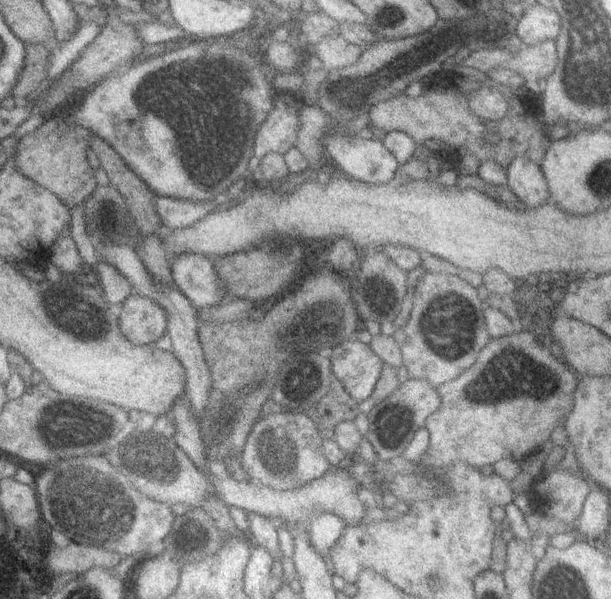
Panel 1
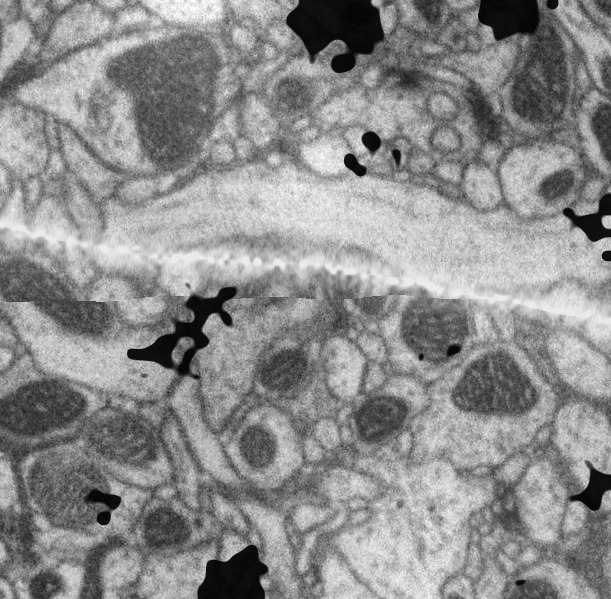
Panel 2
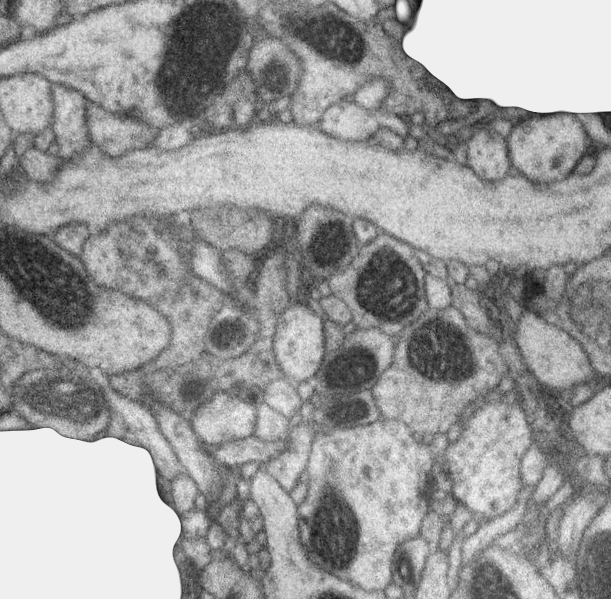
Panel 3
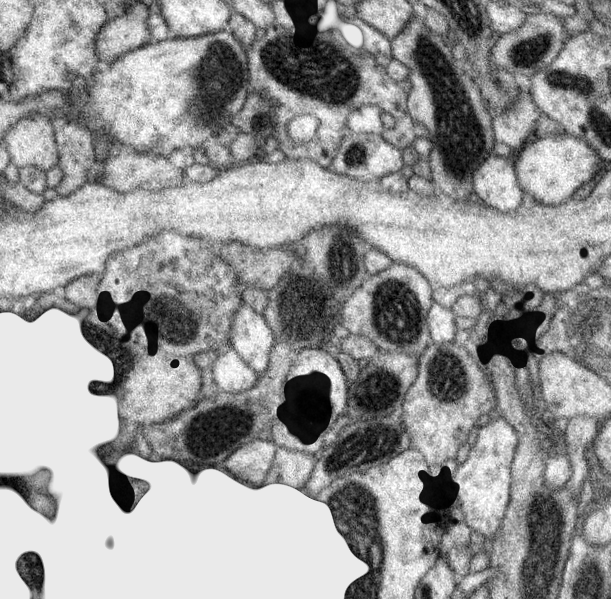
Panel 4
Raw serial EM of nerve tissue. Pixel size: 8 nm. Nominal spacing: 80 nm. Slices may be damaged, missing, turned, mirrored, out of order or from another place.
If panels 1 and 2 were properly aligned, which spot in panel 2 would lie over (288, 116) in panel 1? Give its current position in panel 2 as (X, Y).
(245, 107)

